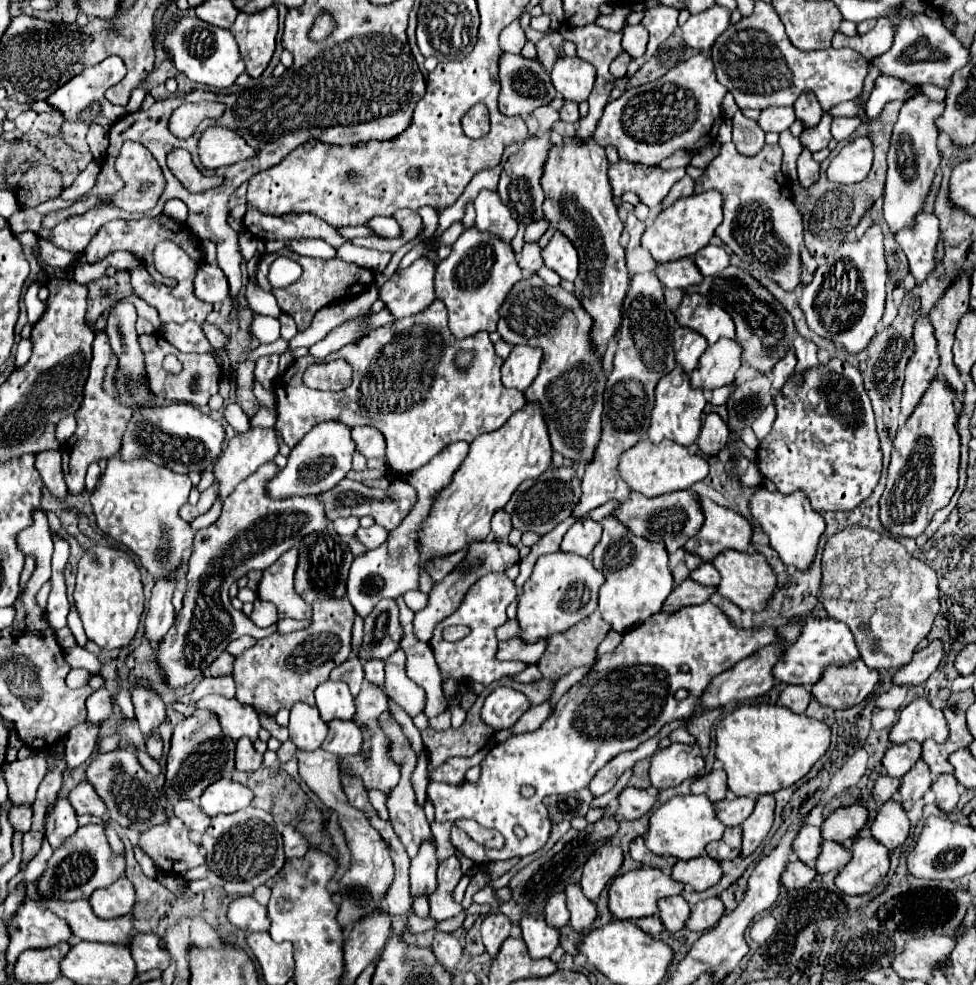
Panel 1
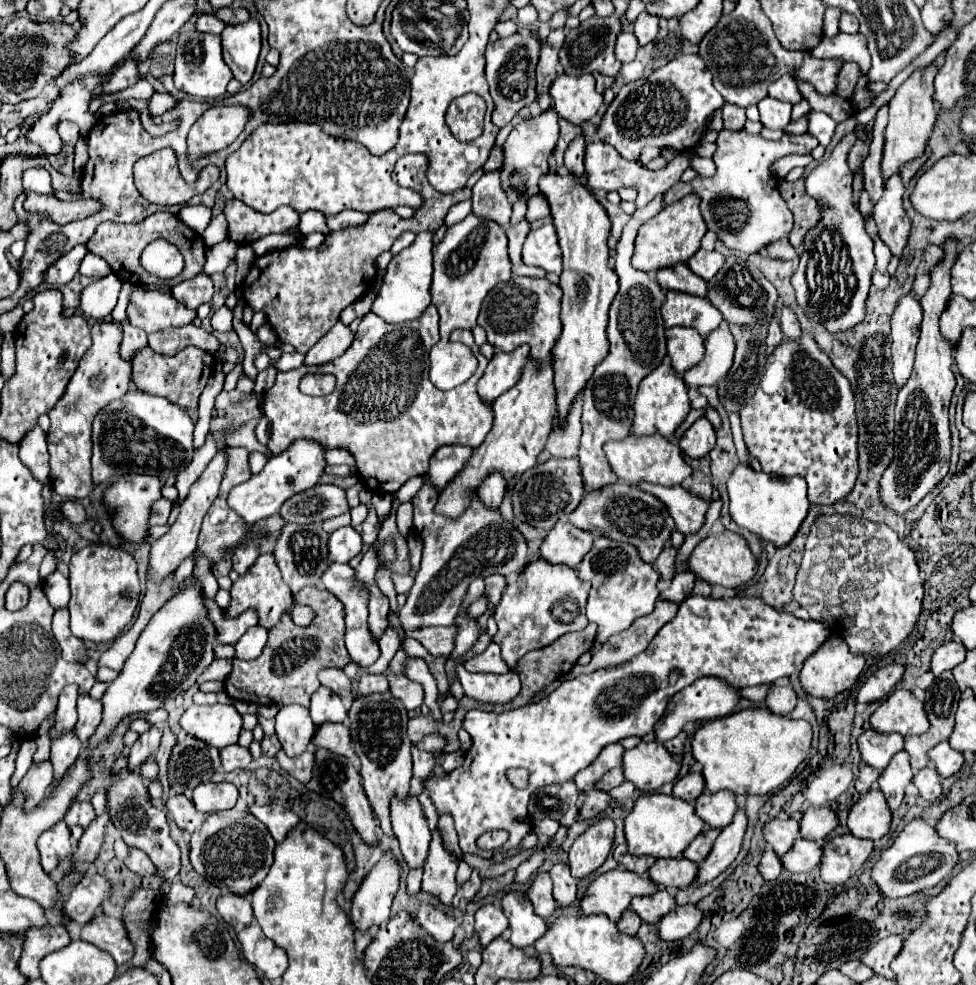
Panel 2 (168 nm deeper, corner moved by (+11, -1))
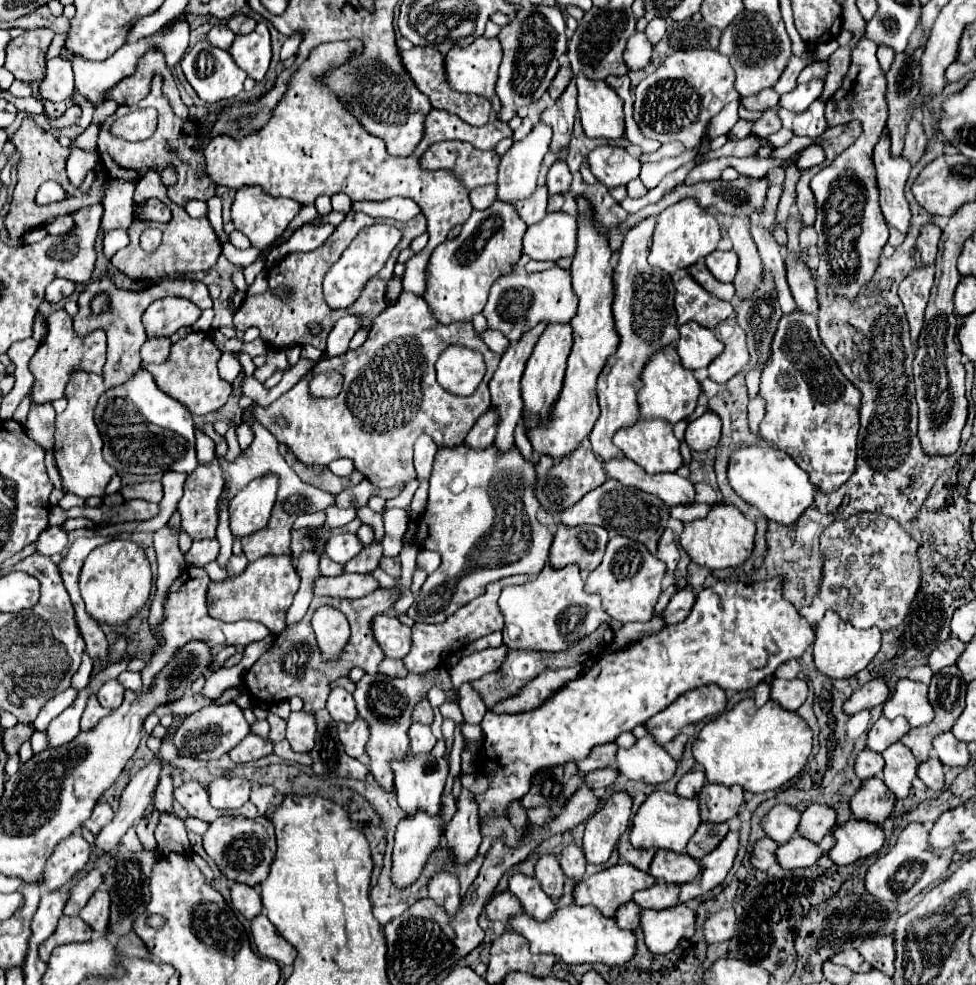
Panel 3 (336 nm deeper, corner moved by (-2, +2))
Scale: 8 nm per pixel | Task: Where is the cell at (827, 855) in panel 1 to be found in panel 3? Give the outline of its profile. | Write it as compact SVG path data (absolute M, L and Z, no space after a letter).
M795 837L787 845L779 845L775 855L783 869L801 869L815 865L821 859L823 849L805 837Z

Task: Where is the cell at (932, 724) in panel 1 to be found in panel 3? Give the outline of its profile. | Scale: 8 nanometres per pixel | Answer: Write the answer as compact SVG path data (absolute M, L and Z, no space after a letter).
M911 679L897 681L893 695L883 705L883 715L887 719L903 715L911 727L921 727L931 723L935 713L927 699L927 685Z

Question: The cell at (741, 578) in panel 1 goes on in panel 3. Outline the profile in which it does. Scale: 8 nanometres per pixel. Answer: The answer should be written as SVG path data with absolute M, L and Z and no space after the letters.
M715 505L709 511L707 519L697 519L685 525L679 543L689 553L691 561L701 567L737 569L743 567L745 561L753 555L753 547L755 547L753 537L755 537L755 521L747 519L739 509L731 505Z

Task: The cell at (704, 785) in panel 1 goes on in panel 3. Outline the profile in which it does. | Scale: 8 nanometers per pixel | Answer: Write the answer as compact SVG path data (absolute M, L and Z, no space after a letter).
M691 771L691 773L683 775L681 781L677 783L677 795L695 799L695 797L699 795L699 791L703 789L705 781L707 781L707 779L705 779L705 773L703 773L703 771Z

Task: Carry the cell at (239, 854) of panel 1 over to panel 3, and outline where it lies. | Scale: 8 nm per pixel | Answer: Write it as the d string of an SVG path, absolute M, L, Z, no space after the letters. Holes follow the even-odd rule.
M219 817L213 821L203 835L203 847L207 855L219 863L219 867L231 867L235 869L237 881L249 883L249 873L255 871L257 881L263 881L269 875L269 867L273 863L273 857L277 853L275 843L275 829L271 821L265 819L245 819L245 817ZM235 857L235 861L233 861Z

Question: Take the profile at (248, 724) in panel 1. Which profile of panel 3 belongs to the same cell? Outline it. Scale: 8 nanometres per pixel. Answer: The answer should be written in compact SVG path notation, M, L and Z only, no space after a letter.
M225 703L225 705L209 705L203 707L197 713L191 713L179 731L175 733L173 743L177 745L181 755L191 755L197 759L219 759L221 755L229 753L245 735L249 733L249 723L243 717L243 709L237 703Z

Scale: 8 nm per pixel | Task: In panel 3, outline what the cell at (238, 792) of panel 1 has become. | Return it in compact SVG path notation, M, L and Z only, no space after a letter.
M221 777L209 783L209 801L217 809L239 809L249 801L251 783L241 777Z

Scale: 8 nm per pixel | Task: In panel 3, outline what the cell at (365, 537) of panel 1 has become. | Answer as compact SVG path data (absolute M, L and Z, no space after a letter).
M339 533L327 541L327 555L335 563L343 563L343 565L353 557L357 557L363 549L365 545L359 541L357 533Z

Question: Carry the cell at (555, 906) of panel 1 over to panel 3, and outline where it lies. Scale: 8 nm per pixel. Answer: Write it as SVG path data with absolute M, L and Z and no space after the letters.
M543 855L537 865L535 865L535 879L541 883L541 889L553 899L557 901L563 895L563 883L565 883L565 875L559 867L557 857L553 855Z

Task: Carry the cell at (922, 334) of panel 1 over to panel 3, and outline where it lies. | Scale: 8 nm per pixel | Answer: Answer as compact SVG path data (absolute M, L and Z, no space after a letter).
M931 265L931 267L921 267L921 269L911 271L899 285L899 297L905 305L905 315L911 329L913 347L917 347L917 339L925 323L923 315L925 315L933 281L935 281L935 267Z

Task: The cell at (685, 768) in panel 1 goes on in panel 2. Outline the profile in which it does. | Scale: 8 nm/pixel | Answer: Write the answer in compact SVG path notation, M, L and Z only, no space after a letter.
M640 742L624 752L624 776L640 792L652 792L678 776L680 764L658 742Z

